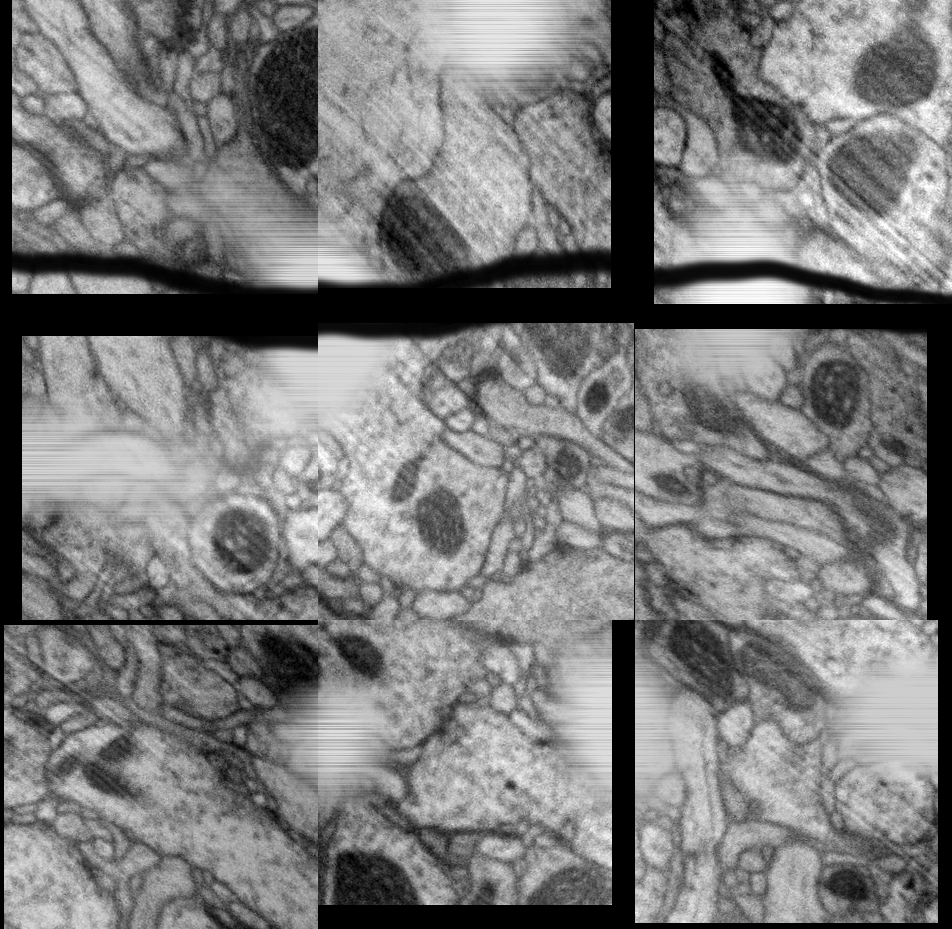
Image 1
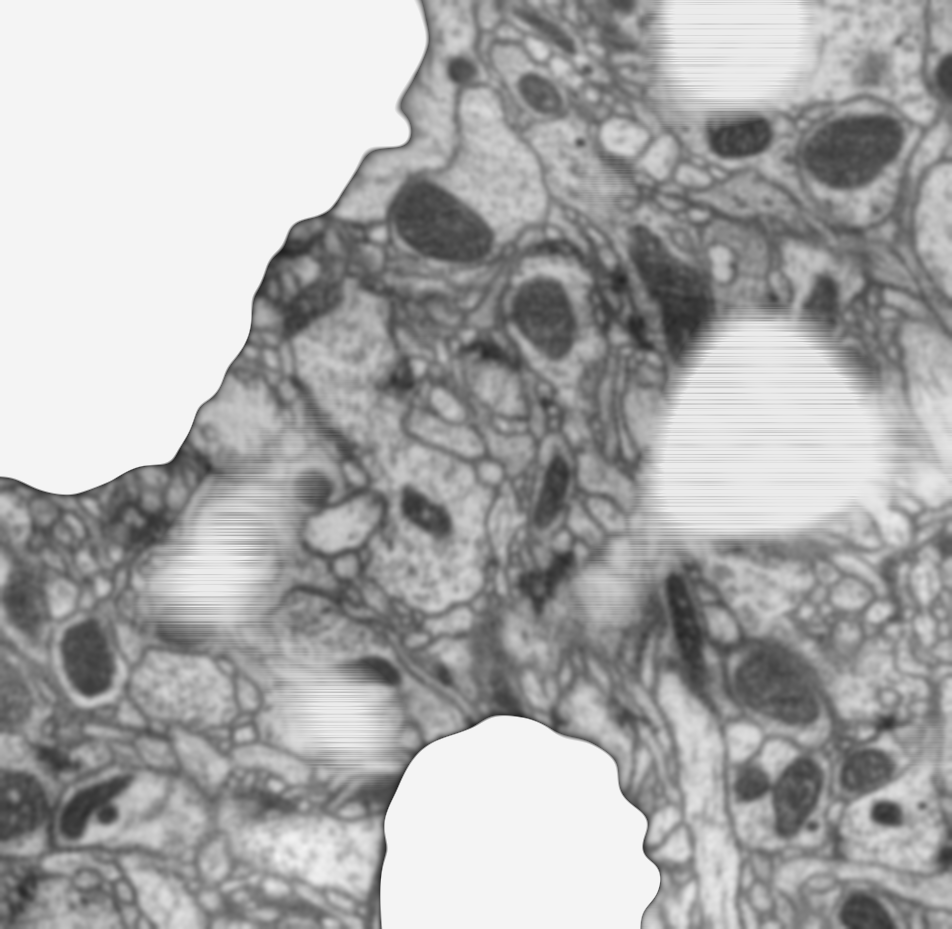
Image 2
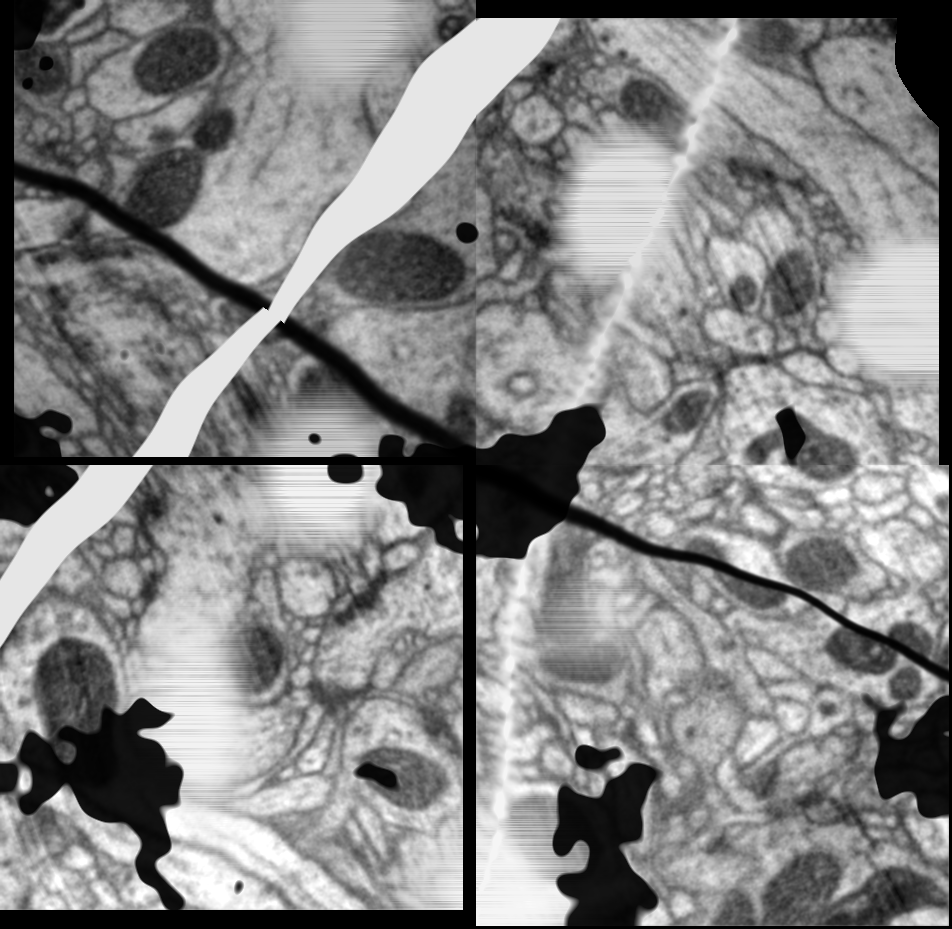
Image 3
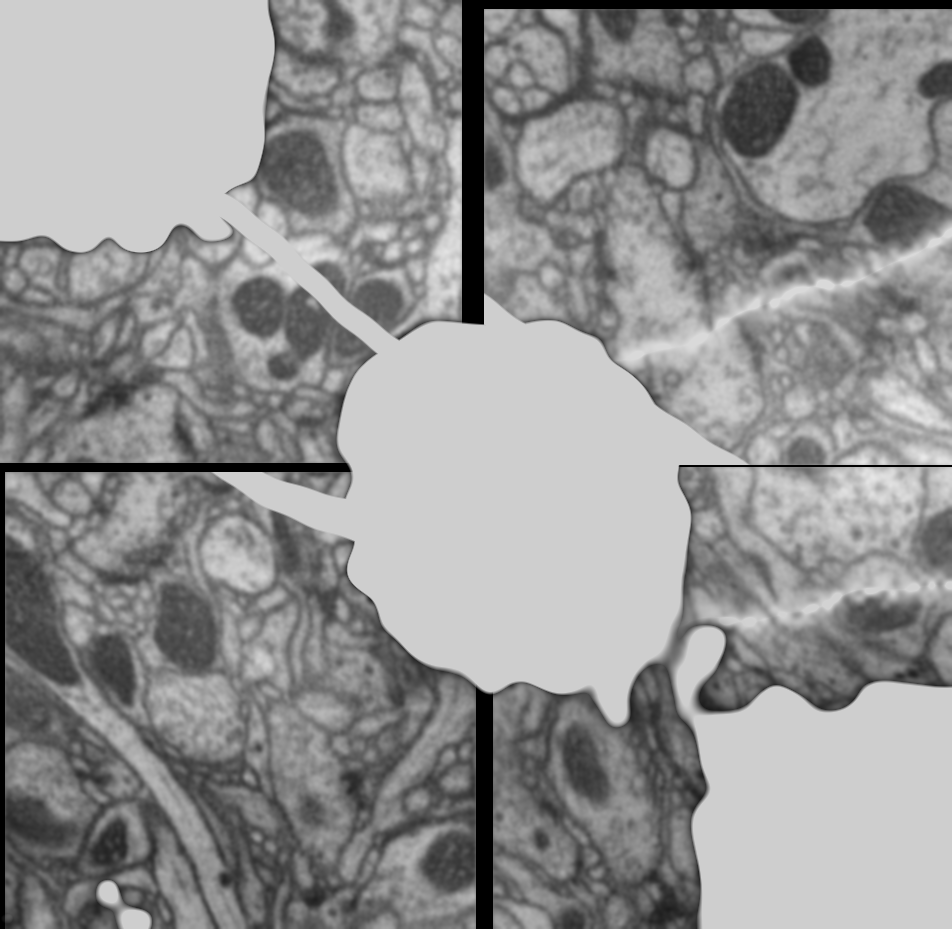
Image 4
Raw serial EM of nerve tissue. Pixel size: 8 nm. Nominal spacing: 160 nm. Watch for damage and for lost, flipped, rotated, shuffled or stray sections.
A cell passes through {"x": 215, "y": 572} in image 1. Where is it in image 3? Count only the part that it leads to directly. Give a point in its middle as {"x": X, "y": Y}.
{"x": 309, "y": 589}

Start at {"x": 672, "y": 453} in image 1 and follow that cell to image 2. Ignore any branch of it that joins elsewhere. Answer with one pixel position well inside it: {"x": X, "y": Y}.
{"x": 648, "y": 416}

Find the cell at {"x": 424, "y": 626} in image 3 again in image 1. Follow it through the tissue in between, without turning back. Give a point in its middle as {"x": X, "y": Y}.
{"x": 427, "y": 517}

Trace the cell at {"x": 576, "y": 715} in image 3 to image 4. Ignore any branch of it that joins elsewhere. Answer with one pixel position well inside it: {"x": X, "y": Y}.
{"x": 43, "y": 265}

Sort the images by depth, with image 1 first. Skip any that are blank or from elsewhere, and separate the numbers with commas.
1, 2, 4, 3

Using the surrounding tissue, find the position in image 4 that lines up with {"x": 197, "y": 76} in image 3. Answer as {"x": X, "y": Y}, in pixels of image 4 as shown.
{"x": 806, "y": 14}

